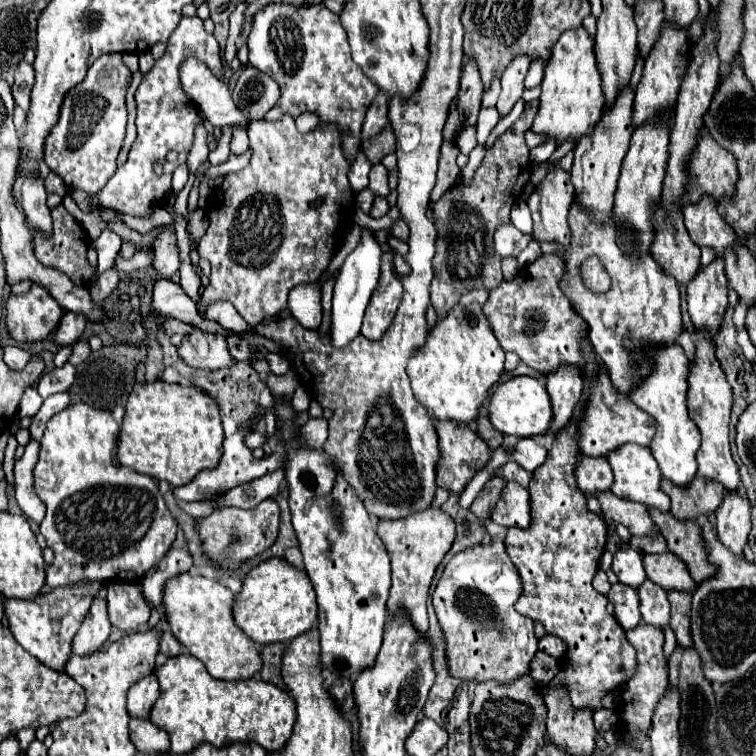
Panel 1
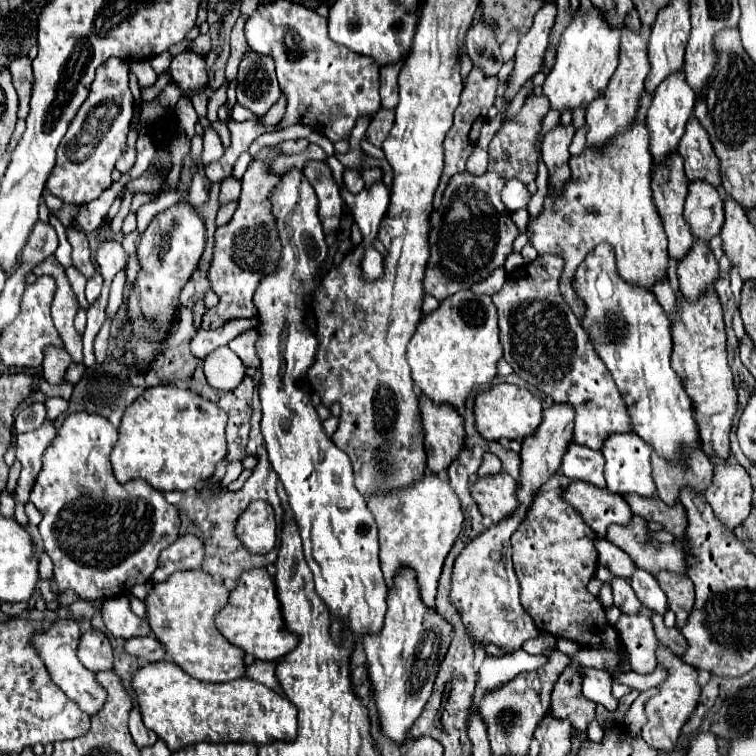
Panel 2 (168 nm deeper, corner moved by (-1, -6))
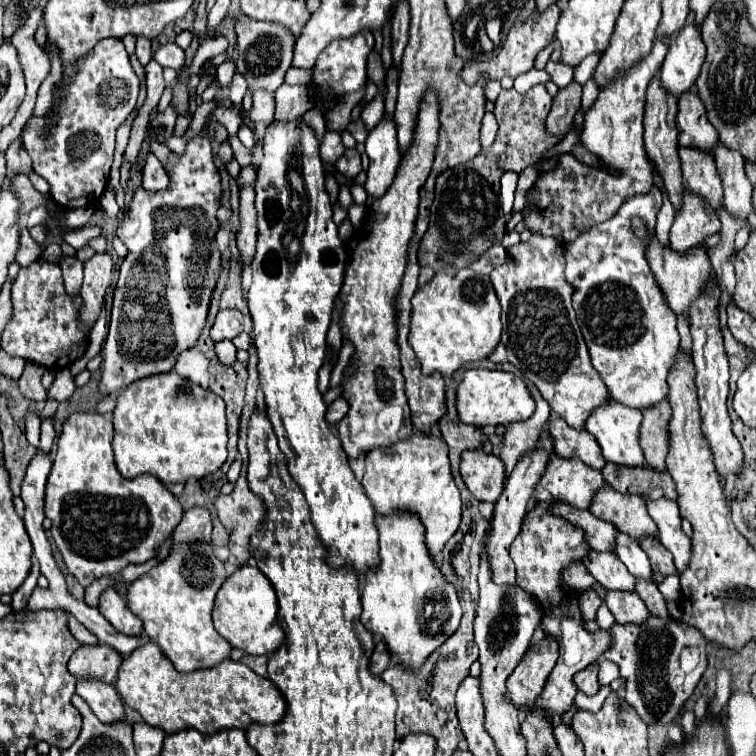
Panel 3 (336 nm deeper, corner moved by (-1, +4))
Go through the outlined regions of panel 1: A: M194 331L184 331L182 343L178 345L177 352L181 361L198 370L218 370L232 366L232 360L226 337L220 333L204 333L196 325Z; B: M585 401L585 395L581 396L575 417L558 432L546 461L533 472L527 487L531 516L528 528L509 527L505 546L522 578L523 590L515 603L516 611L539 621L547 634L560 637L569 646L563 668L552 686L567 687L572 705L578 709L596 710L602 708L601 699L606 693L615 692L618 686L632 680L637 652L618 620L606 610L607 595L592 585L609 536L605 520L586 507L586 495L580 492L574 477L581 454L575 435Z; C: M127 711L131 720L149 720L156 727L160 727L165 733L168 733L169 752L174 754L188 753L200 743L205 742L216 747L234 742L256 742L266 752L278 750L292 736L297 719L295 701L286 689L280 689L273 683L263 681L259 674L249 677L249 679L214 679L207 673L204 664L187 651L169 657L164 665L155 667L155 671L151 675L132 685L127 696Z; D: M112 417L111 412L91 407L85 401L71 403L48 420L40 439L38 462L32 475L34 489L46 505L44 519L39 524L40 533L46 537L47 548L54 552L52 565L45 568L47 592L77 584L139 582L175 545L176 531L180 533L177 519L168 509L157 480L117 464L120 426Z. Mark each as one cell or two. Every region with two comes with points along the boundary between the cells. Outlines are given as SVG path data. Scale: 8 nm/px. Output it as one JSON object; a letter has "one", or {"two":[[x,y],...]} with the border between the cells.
{"A":"one","B":"one","C":{"two":[[153,671],[156,683],[159,686],[159,692],[149,710],[149,719]]},"D":"one"}

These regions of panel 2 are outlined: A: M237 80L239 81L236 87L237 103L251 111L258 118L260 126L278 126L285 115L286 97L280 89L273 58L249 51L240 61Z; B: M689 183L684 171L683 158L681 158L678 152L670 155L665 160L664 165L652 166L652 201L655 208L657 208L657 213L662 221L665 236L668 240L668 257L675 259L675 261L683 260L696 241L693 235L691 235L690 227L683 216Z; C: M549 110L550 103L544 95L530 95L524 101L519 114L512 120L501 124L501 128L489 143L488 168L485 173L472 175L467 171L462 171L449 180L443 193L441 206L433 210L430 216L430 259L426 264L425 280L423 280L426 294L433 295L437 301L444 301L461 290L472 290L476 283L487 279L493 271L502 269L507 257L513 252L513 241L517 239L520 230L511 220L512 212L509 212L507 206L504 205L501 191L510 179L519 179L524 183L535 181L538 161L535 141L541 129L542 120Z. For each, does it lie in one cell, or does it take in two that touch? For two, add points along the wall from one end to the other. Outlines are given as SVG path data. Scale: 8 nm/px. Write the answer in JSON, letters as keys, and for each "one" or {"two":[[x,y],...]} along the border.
{"A":{"two":[[282,94],[267,112],[257,117]]},"B":"one","C":"one"}

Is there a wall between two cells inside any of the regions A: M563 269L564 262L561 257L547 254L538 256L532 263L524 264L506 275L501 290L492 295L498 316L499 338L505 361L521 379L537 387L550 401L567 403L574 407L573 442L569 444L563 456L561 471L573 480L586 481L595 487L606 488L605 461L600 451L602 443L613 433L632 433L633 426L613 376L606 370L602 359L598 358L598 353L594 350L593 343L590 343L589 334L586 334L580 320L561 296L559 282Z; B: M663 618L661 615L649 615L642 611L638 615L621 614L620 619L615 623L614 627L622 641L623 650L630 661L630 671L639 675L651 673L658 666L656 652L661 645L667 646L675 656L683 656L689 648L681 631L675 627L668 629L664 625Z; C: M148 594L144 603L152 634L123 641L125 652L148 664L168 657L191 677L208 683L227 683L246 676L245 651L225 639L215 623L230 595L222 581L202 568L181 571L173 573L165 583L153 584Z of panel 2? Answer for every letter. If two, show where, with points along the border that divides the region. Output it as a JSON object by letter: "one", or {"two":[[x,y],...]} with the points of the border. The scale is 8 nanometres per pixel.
{"A":{"two":[[573,442],[586,446],[599,450]]},"B":{"two":[[651,615],[650,621],[656,639],[661,644]]},"C":{"two":[[153,633],[161,643],[167,656]]}}

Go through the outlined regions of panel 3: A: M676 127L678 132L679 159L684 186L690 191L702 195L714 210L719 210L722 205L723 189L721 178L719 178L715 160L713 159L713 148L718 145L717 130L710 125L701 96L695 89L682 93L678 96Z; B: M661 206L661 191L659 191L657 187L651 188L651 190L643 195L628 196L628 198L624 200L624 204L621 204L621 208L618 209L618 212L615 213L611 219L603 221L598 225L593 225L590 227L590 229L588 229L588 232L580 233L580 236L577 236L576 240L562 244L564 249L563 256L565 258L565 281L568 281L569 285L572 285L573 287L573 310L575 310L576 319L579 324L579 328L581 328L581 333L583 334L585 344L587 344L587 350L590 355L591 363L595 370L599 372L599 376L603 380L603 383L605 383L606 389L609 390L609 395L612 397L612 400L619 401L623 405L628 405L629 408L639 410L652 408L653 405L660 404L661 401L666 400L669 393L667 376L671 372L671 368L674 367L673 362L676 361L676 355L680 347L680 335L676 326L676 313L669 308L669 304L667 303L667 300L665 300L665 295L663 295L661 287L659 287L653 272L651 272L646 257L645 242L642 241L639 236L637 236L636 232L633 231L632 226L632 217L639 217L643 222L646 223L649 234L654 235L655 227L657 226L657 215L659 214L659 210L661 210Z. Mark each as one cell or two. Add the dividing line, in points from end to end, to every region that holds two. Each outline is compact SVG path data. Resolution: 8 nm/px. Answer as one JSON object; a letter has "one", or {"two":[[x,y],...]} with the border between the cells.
{"A":{"two":[[679,146],[696,147],[699,150],[710,153]]},"B":"one"}

